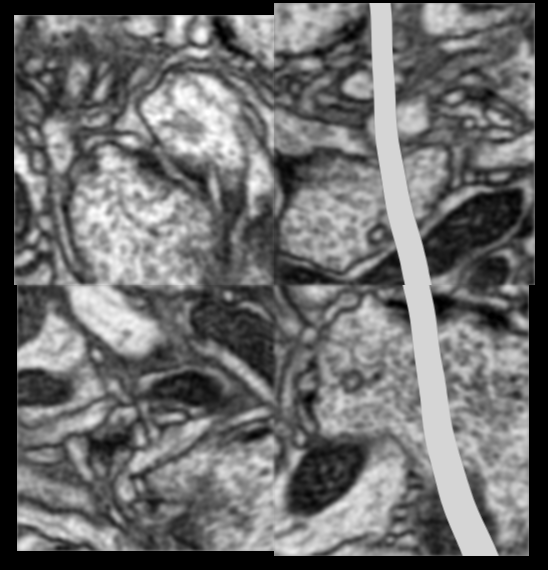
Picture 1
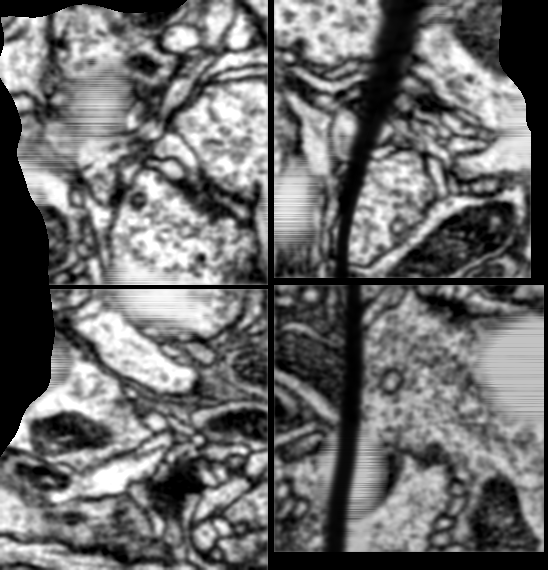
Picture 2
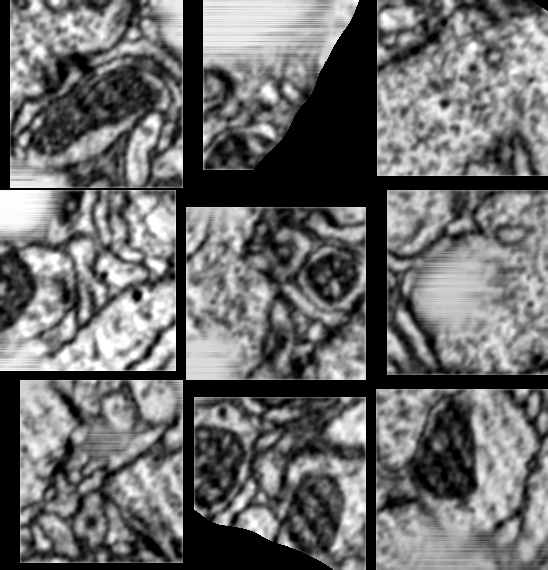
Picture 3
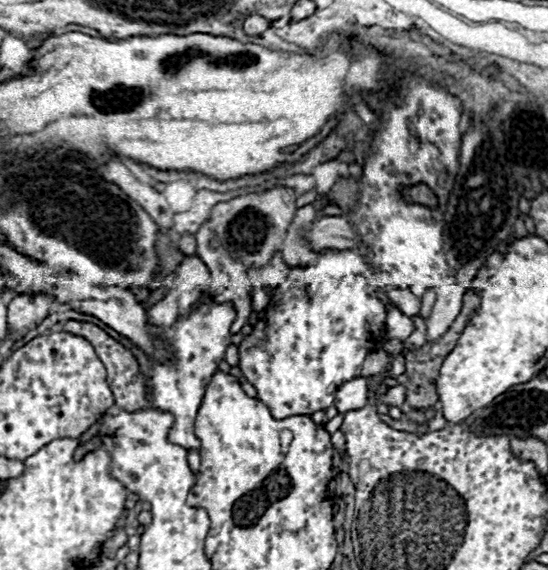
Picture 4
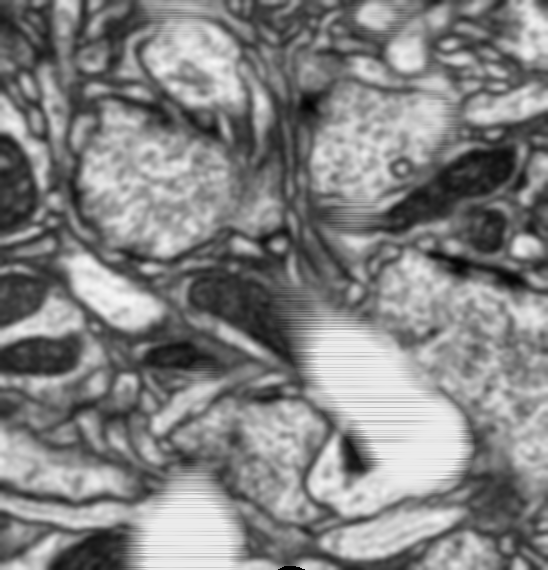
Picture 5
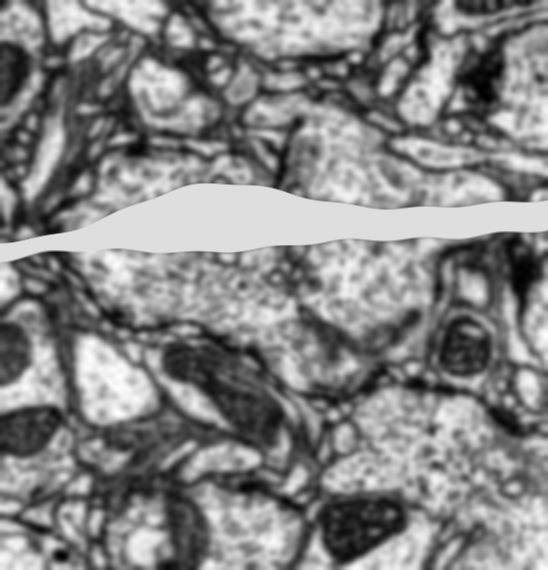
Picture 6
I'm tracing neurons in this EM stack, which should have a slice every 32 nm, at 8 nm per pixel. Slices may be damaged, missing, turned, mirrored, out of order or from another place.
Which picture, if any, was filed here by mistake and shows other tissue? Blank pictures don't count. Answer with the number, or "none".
4

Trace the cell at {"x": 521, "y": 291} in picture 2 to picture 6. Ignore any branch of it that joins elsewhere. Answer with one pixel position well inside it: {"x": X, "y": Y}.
{"x": 527, "y": 387}

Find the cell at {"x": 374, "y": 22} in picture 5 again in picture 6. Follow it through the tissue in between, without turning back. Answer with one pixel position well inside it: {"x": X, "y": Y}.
{"x": 393, "y": 77}

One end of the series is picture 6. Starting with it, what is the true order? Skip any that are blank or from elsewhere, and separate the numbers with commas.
6, 3, 5, 1, 2

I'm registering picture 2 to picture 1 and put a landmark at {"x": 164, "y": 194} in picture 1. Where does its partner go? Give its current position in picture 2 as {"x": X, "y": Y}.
{"x": 212, "y": 221}

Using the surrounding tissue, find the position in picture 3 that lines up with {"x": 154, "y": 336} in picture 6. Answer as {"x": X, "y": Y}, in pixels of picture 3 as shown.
{"x": 14, "y": 150}

